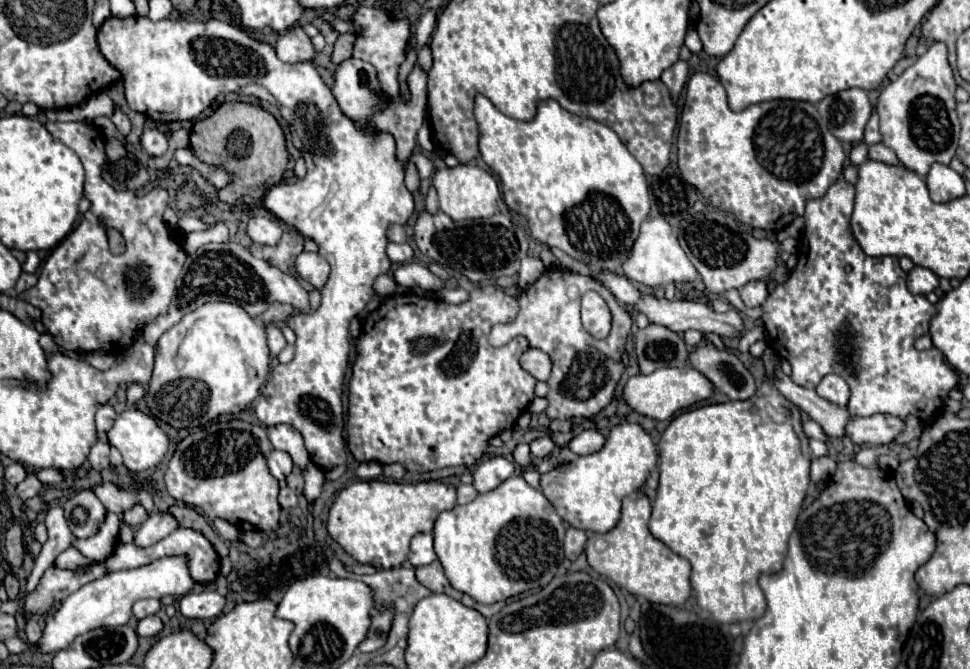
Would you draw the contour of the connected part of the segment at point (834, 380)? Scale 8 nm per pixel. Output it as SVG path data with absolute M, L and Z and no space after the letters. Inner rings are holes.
M824 376L824 380L816 386L816 392L820 398L836 404L836 406L846 406L848 402L848 384L840 380L840 376Z

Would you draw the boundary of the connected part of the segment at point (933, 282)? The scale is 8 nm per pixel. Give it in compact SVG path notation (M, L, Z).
M914 266L908 274L908 290L912 294L928 294L938 288L938 276L922 266Z

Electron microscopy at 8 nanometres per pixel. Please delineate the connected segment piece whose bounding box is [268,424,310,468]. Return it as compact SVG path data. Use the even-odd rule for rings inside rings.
M288 424L270 426L268 428L268 438L270 438L270 442L276 450L288 452L296 466L304 468L304 464L308 464L310 456L308 456L308 450L304 446L304 438L292 426L288 426Z

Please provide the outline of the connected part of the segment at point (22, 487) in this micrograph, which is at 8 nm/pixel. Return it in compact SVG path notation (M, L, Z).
M28 474L28 478L16 486L16 492L18 492L18 496L22 500L34 498L34 496L38 496L42 492L42 482L34 474Z

